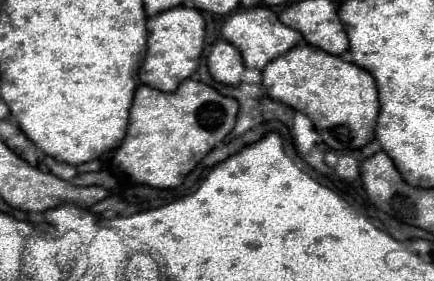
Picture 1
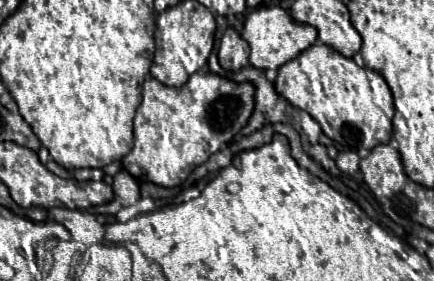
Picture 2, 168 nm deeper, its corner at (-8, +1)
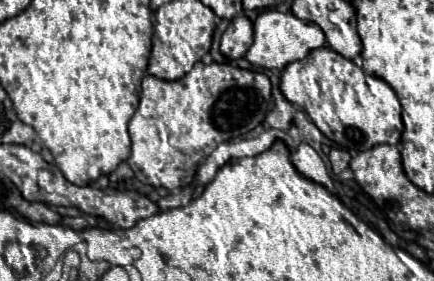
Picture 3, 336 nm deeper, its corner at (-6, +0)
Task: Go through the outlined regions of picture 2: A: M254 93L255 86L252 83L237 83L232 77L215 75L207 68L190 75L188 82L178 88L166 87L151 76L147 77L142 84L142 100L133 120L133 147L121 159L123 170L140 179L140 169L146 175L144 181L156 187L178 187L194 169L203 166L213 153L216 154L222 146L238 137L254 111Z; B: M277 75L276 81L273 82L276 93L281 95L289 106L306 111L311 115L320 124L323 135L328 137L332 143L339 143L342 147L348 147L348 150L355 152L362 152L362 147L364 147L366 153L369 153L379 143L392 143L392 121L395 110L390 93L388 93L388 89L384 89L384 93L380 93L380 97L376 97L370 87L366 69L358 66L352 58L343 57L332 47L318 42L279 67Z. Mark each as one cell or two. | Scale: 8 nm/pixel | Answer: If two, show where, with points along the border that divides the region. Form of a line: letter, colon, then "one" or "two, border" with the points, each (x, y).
A: one
B: one

